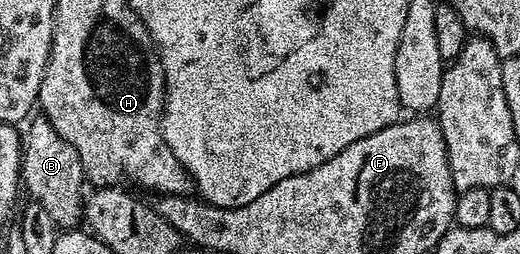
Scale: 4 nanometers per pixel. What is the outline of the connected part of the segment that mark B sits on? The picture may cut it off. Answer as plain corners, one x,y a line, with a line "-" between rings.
36,117
27,123
28,131
25,129
22,134
20,181
23,189
26,192
28,190
30,194
28,196
33,201
42,204
42,208
50,212
56,227
79,227
84,216
86,197
86,189
84,190
86,179
82,160
78,160
78,152
74,152
74,146
66,144
66,140
62,140
62,136
54,132
54,124
50,124
48,118

